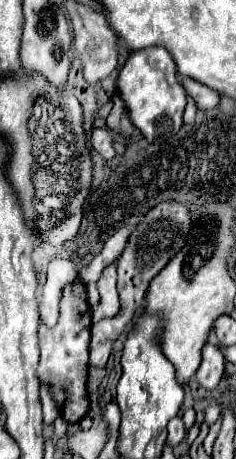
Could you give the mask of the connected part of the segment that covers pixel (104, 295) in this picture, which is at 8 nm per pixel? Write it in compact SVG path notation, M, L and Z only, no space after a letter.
M111 263L97 281L101 301L99 305L93 307L93 317L115 317L119 313L120 298L115 285L117 285L117 269L115 263Z

